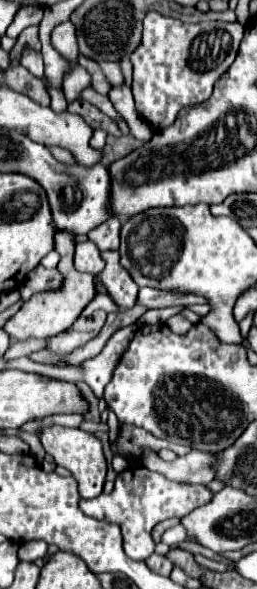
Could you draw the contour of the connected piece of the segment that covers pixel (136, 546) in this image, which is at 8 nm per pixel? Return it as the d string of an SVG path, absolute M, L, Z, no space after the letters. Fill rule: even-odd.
M135 465L117 473L115 487L109 495L99 495L97 499L83 499L81 509L89 513L89 517L113 521L123 531L123 549L127 557L135 561L145 561L153 551L155 543L151 539L151 529L171 517L185 517L191 509L207 505L213 497L213 491L205 485L191 485L191 483L175 483L165 479L161 473L151 473L143 465Z

